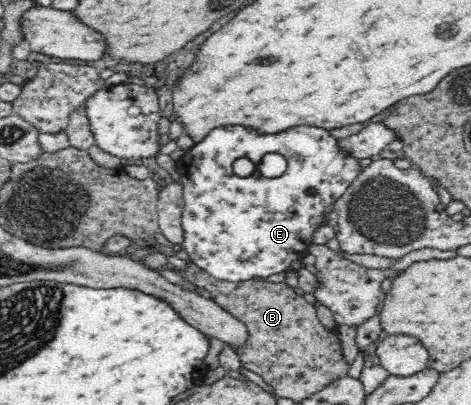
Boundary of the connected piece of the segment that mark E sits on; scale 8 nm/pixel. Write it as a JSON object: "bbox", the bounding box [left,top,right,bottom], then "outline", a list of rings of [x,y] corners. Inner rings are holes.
{"bbox":[177,125,365,282],"outline":[[[226,125],[226,127],[218,127],[214,131],[210,131],[200,143],[194,144],[192,149],[188,149],[184,155],[177,161],[177,172],[180,175],[178,180],[179,184],[183,189],[183,211],[181,217],[181,224],[184,230],[184,241],[183,241],[183,250],[189,255],[190,263],[199,267],[203,271],[206,271],[211,277],[220,280],[221,282],[240,282],[240,281],[249,281],[255,279],[266,279],[269,276],[279,274],[281,272],[287,272],[289,267],[292,267],[296,261],[301,261],[302,257],[311,252],[311,248],[314,244],[314,233],[316,229],[328,224],[328,213],[334,211],[336,207],[336,201],[348,191],[350,185],[354,183],[356,177],[360,176],[362,169],[364,168],[365,162],[360,158],[356,158],[352,152],[344,150],[340,146],[340,139],[334,136],[334,133],[330,133],[329,129],[322,128],[320,126],[311,126],[311,125],[298,125],[294,129],[286,129],[282,133],[260,133],[257,129],[246,129],[246,127],[240,127],[240,125]],[[267,153],[281,153],[286,157],[288,162],[288,167],[284,172],[284,175],[280,177],[274,177],[274,179],[268,179],[268,177],[262,177],[260,171],[256,167],[260,163],[260,159],[264,157]],[[236,159],[250,159],[255,165],[255,170],[248,177],[240,177],[234,173],[232,165]]]}

